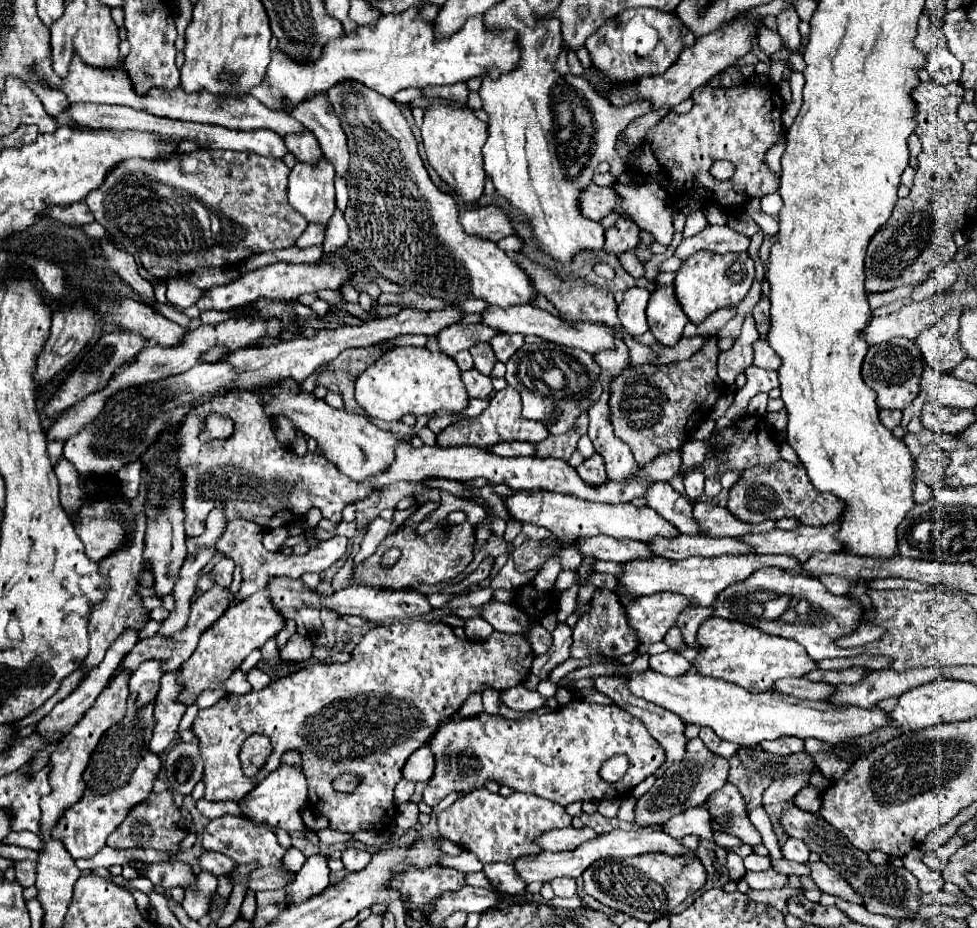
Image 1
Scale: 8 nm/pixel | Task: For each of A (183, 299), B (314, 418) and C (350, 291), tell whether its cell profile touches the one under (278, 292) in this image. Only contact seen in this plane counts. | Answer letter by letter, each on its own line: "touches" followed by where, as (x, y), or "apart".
A: touches (199, 297)
B: apart
C: touches (341, 282)

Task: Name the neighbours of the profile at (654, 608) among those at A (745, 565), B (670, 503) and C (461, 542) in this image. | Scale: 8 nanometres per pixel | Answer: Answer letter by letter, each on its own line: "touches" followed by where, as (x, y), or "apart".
A: touches (670, 591)
B: apart
C: apart

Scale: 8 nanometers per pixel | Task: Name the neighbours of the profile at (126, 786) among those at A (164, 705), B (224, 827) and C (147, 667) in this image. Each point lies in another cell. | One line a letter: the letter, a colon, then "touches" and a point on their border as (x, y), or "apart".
A: touches (153, 732)
B: apart
C: touches (135, 701)

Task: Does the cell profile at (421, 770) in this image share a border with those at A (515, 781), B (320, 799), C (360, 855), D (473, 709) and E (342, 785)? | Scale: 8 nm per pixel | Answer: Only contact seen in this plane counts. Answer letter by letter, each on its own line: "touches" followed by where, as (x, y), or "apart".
A: touches (434, 761)
B: touches (409, 757)
C: apart
D: apart
E: apart

